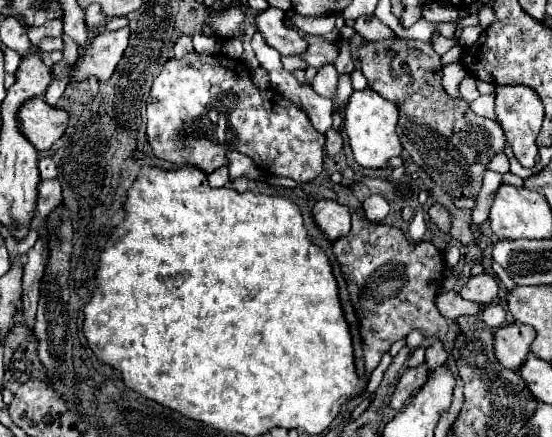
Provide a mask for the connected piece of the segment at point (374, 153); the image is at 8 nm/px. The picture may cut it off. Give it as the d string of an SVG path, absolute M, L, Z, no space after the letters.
M364 89L364 91L354 91L350 95L350 101L344 111L344 131L348 135L348 143L358 165L378 169L384 167L390 157L398 157L402 153L400 137L396 133L396 119L398 111L394 103L380 97L376 91Z

